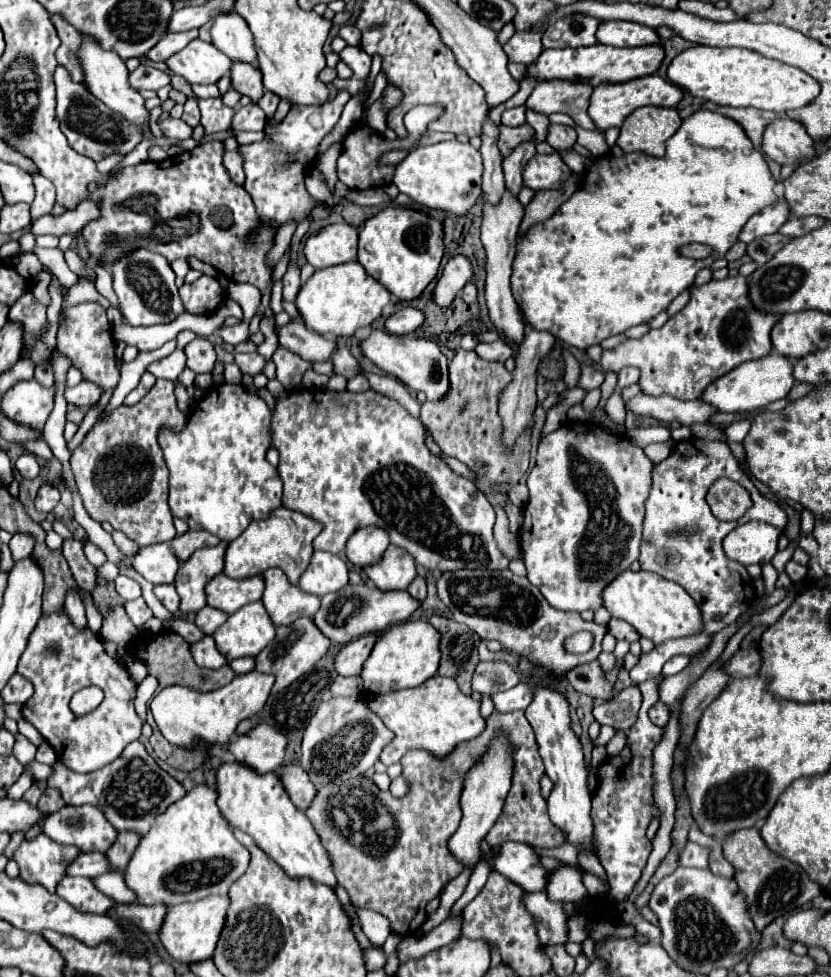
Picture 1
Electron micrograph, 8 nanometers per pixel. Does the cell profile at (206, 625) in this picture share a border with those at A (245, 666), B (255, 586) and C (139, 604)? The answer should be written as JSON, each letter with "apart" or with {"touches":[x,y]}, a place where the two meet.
{"A":"apart","B":{"touches":[218,608]},"C":"apart"}

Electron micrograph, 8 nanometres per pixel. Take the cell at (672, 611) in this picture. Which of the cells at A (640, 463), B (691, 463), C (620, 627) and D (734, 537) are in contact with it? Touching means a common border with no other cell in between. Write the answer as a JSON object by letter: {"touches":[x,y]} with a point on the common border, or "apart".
{"A":{"touches":[610,582]},"B":{"touches":[684,590]},"C":{"touches":[629,623]},"D":"apart"}

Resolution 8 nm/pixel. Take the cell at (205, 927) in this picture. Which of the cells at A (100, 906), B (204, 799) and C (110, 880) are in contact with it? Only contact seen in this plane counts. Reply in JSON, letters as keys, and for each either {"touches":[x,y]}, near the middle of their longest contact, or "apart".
{"A":"apart","B":{"touches":[198,900]},"C":"apart"}

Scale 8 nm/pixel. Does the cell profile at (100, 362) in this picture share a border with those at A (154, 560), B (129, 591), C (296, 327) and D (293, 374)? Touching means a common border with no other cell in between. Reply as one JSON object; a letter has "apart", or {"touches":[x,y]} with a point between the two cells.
{"A":"apart","B":"apart","C":"apart","D":"apart"}

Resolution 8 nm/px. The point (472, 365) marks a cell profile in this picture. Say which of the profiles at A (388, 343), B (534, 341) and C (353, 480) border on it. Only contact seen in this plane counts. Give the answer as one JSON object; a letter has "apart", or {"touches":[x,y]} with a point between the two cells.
{"A":{"touches":[448,387]},"B":{"touches":[501,419]},"C":{"touches":[479,490]}}

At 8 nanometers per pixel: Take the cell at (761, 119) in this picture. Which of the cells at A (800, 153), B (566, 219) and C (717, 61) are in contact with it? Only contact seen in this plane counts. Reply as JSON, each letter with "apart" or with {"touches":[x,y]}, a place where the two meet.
{"A":{"touches":[764,129]},"B":{"touches":[737,125]},"C":{"touches":[743,106]}}

